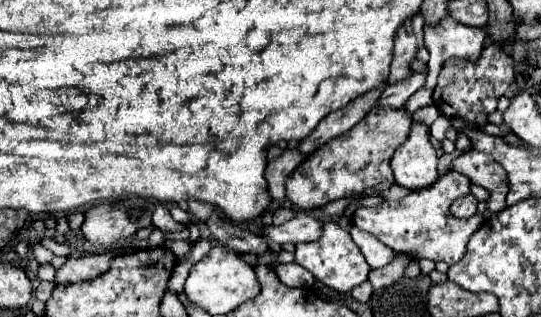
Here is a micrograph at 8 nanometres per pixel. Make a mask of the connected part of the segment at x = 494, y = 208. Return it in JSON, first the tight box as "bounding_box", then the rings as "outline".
{"bounding_box":[450,150,508,218],"outline":[[[468,150],[466,154],[452,160],[450,170],[466,174],[474,184],[490,190],[488,210],[484,212],[484,218],[498,214],[506,206],[504,198],[508,192],[508,184],[502,176],[502,168],[498,168],[498,164],[494,164],[494,160],[490,160],[490,156],[486,156],[484,152]]]}

